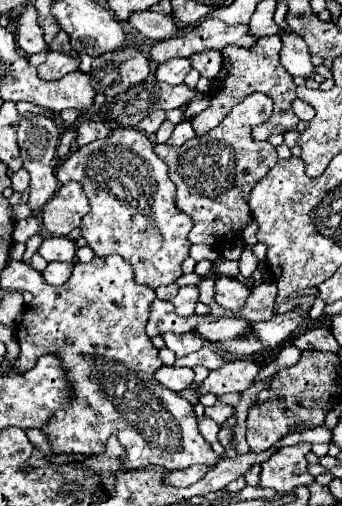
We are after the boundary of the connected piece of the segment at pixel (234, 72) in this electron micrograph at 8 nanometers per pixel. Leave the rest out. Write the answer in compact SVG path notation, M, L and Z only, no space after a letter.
M264 36L264 38L258 38L254 48L236 48L234 44L222 48L222 58L224 58L224 66L228 66L228 74L222 80L222 86L218 86L216 90L210 90L210 106L192 118L192 128L196 136L202 136L208 130L216 128L224 120L224 116L232 110L232 106L242 102L252 92L264 92L274 100L274 112L270 120L254 128L252 136L256 140L266 140L272 134L284 134L300 122L296 114L292 112L292 100L296 98L296 84L292 82L292 76L286 72L286 68L278 60L278 52L282 48L280 44L282 42L278 40L278 36Z

